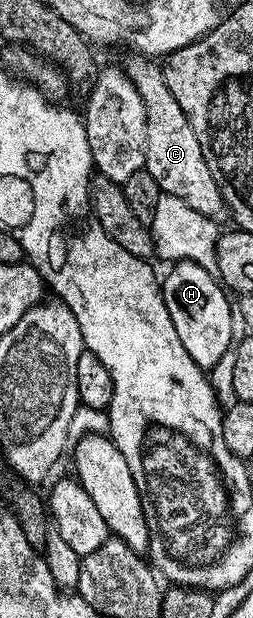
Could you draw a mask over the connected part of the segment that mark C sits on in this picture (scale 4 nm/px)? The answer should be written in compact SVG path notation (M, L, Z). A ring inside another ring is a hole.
M136 53L131 57L133 59L126 63L126 70L142 97L142 105L146 105L146 157L142 161L143 170L154 177L154 181L158 181L163 194L180 198L210 220L222 220L226 207L220 186L216 183L214 173L210 173L198 133L194 133L188 124L186 113L182 113L182 105L174 101L170 85L166 85L163 66L147 55Z

